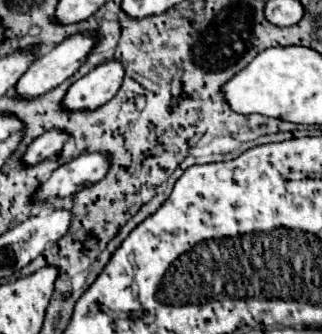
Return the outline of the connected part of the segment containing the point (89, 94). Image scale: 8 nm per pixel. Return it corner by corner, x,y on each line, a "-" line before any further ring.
104,62
68,88
62,100
62,108
66,112
98,110
116,96
122,86
122,78
124,68
120,62

